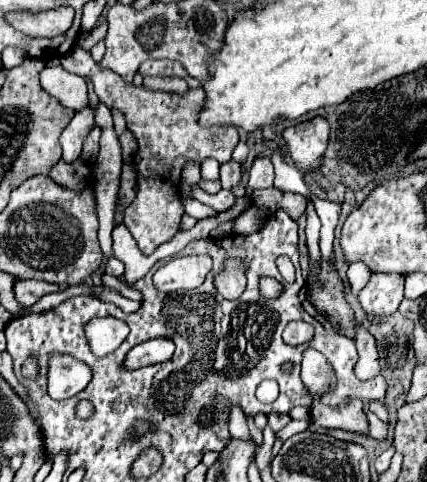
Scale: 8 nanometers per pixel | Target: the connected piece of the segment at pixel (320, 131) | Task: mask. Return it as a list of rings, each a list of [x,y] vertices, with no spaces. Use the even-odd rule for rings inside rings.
[[[315,116],[299,126],[283,130],[283,140],[289,146],[289,154],[301,170],[311,172],[319,166],[319,160],[329,140],[327,128],[329,128],[327,120],[321,116]]]

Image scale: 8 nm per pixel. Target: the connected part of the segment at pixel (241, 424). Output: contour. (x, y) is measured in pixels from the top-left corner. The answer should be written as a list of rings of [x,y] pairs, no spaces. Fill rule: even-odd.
[[[231,408],[231,414],[229,414],[229,432],[231,432],[231,438],[245,440],[245,442],[253,441],[251,434],[249,434],[249,428],[247,428],[247,420],[245,420],[241,408]]]

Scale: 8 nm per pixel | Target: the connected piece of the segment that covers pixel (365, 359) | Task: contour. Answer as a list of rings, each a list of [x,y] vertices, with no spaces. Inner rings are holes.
[[[357,324],[355,328],[355,346],[359,352],[359,360],[355,364],[355,376],[359,380],[371,380],[379,374],[379,356],[377,356],[377,346],[375,346],[375,338],[361,326]]]

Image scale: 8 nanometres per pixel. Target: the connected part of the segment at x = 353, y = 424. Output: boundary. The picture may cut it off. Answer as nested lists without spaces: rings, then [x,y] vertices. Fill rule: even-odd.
[[[351,400],[349,404],[339,406],[339,408],[313,404],[311,422],[323,428],[343,428],[343,430],[367,434],[367,418],[365,418],[361,400]]]

